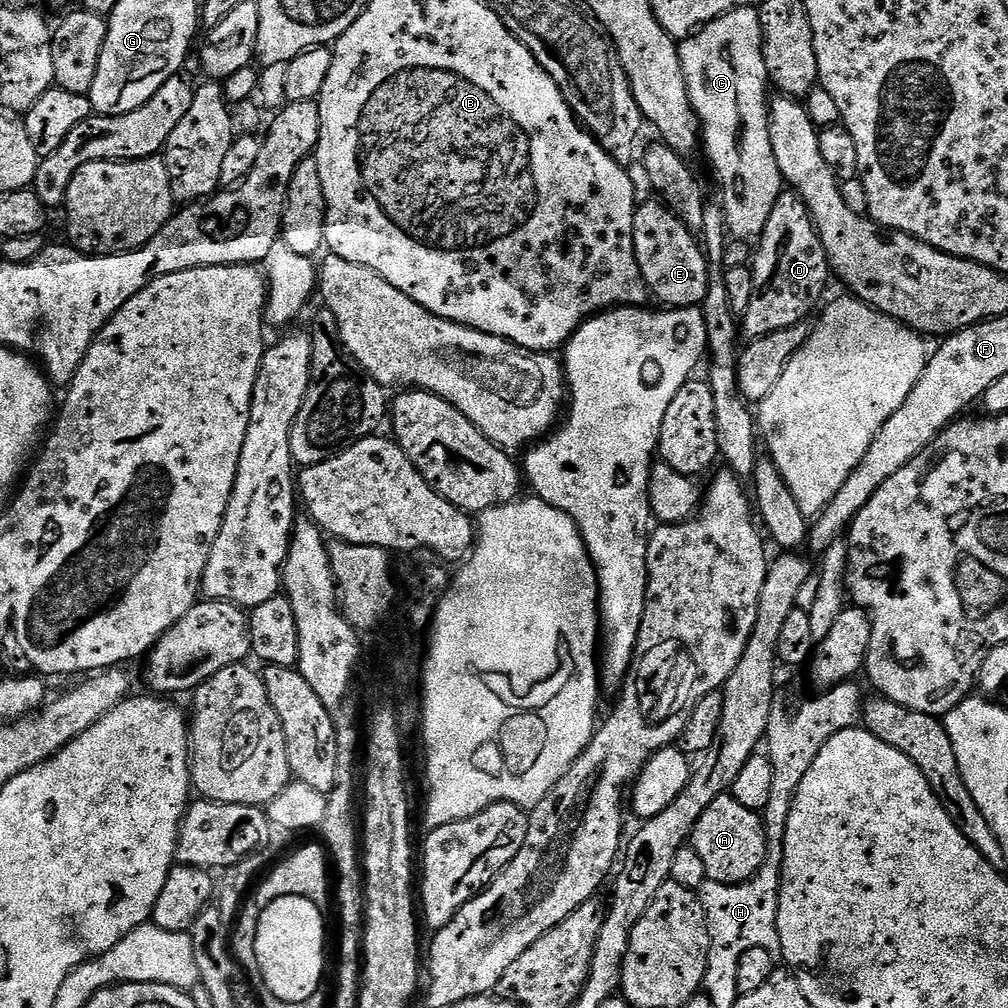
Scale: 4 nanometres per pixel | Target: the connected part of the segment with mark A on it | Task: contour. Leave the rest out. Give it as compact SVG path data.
M725 794L698 818L690 844L702 858L708 879L724 886L739 886L752 879L763 866L768 856L768 830L761 813L742 806L731 794Z

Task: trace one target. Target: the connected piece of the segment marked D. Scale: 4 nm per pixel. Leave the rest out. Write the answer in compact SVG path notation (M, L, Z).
M781 192L758 244L760 249L754 252L750 264L756 277L756 296L742 316L742 332L748 338L805 323L809 319L807 316L815 310L816 303L823 298L824 287L830 277L828 255L820 241L816 223L806 202L797 192Z

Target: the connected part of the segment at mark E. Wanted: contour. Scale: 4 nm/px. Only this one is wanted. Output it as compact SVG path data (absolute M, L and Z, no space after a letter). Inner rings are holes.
M651 199L637 207L634 218L634 250L649 293L672 310L703 305L708 289L708 263L701 241L692 237L693 229L687 228L667 204Z

